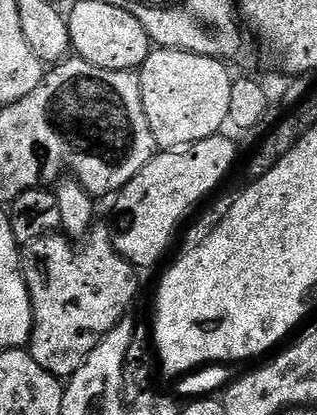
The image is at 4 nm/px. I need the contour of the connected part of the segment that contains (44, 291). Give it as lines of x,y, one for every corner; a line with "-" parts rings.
93,224
91,233
83,238
81,249
75,249
67,236
51,233
42,239
34,239
20,250
20,267
24,270
24,282
32,304
32,339
30,352
38,367
50,371
61,379
73,377
86,363
90,351
119,321
125,320
128,308
136,301
137,266
131,265
112,246
112,231
107,224

